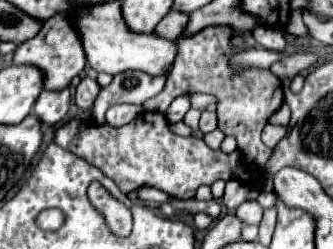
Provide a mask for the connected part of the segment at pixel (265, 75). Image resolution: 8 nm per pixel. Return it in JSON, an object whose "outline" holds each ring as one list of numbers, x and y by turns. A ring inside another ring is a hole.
{"outline":[[209,26,195,36,181,38,177,46,177,58,173,62,173,70,167,76,165,88,157,96,149,98,149,102,145,102,143,108,153,112,165,112,169,104,181,94,189,92,215,94,219,100,217,104,219,130,225,136,233,136,237,140,239,150,243,152,248,164,263,167,273,150,261,142,261,130,265,128,269,118,281,108,283,88,279,78,275,78,269,70,253,68,235,74,229,68,229,60,233,54,235,50,231,48,231,30,227,26]]}

